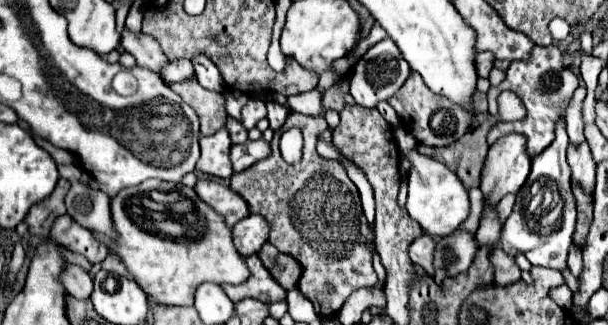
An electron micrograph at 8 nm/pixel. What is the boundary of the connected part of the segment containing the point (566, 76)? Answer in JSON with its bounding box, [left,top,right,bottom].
[487,45,579,157]

